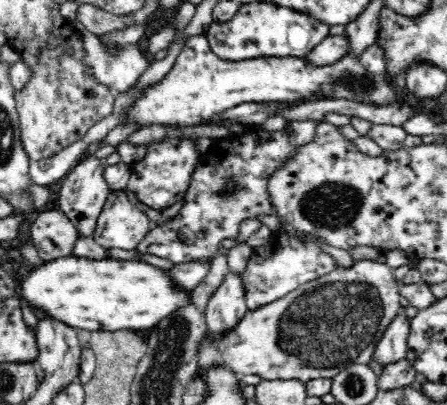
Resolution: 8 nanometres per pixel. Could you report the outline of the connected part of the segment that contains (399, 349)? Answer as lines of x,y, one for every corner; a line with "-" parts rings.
401,312
389,323
381,340
377,342
375,360
383,367
387,367
406,359
409,335
410,319

